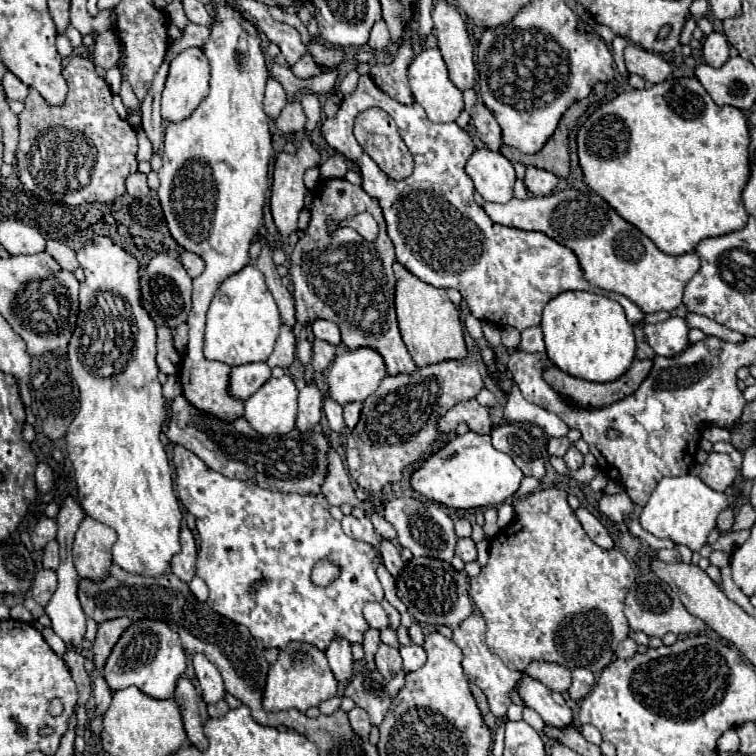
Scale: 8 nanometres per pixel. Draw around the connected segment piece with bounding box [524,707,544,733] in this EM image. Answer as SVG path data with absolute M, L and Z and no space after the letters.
M524 709L524 721L530 725L530 727L534 727L538 733L542 731L542 727L544 727L544 721L542 721L542 717L534 711L534 709Z

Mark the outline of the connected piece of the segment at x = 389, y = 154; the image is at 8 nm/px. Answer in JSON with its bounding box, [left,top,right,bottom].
[353,107,414,181]

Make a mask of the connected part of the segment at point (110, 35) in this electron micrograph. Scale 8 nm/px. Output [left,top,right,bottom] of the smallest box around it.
[94,31,119,69]

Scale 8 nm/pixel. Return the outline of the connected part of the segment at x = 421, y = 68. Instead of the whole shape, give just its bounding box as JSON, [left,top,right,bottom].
[408,49,464,123]

